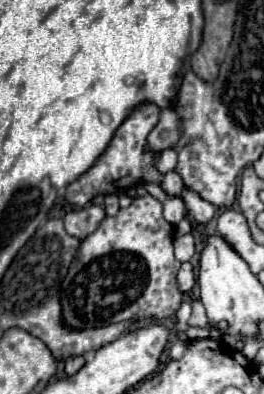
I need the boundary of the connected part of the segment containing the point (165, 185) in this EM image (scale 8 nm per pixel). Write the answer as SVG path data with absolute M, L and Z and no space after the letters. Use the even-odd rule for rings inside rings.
M175 171L163 175L163 181L161 181L159 187L161 187L161 189L165 191L165 195L169 195L169 197L181 197L181 193L183 193L183 189L185 189L181 177L179 177Z

